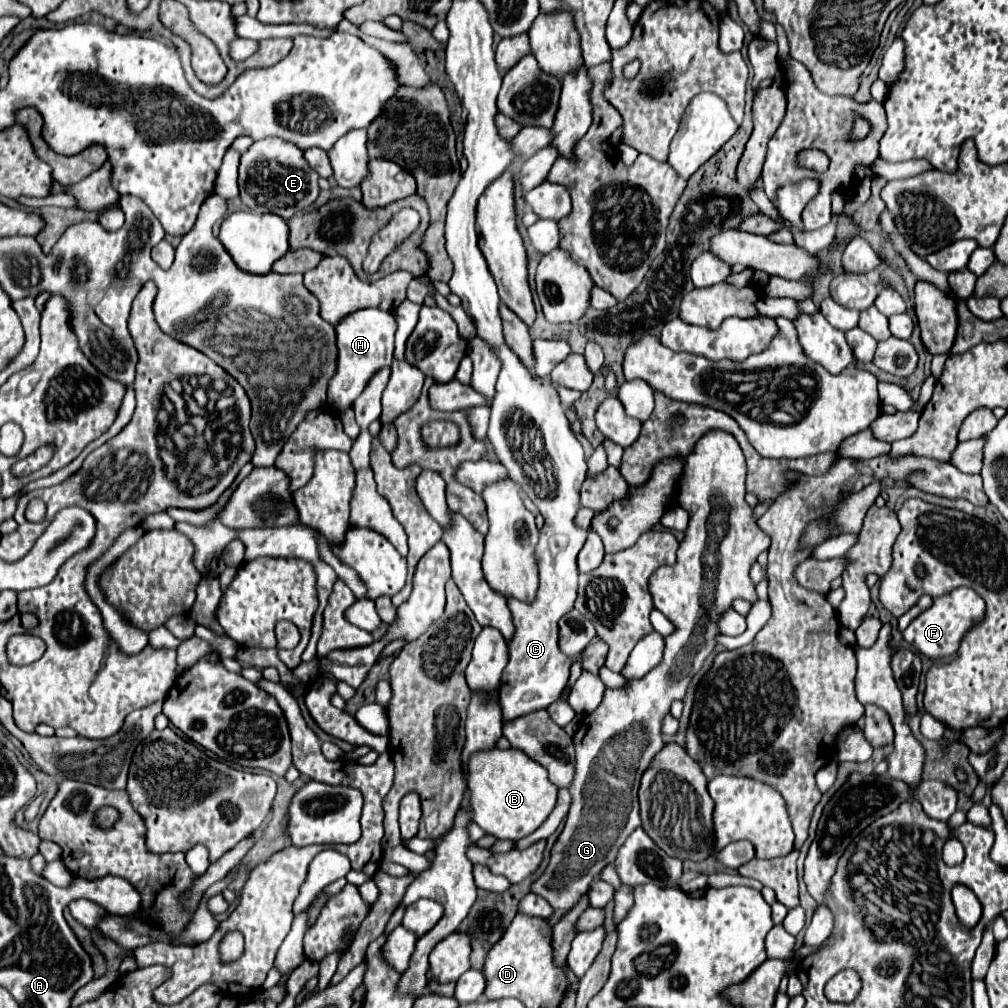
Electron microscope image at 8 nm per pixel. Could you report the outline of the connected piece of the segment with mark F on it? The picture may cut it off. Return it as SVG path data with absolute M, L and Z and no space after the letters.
M969 587L953 589L947 595L941 595L933 599L933 605L923 611L913 623L903 631L903 639L915 649L927 655L929 659L943 659L949 655L955 655L959 649L959 643L963 635L983 619L985 615L985 601Z

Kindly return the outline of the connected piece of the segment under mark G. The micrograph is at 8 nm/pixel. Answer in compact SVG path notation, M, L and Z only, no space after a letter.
M712 429L701 435L701 439L695 443L693 451L687 457L683 477L679 481L677 503L689 513L689 525L677 551L677 563L671 567L659 567L649 581L653 605L675 625L675 633L665 637L663 661L645 677L629 679L623 689L607 689L601 705L587 715L589 723L585 721L573 737L577 751L577 767L573 785L569 789L573 797L571 811L567 815L565 829L551 851L549 867L533 883L531 889L533 893L549 899L551 907L555 909L553 917L549 919L551 925L555 925L557 919L561 919L561 915L565 915L581 899L581 895L587 893L589 885L601 875L603 867L615 861L615 855L625 843L625 839L637 827L641 827L637 799L641 775L645 773L657 751L665 747L665 741L661 737L661 725L671 709L671 703L685 699L691 679L699 673L705 659L717 647L715 637L721 635L721 631L717 631L717 619L721 619L721 615L731 609L731 603L735 599L747 599L751 603L757 601L757 591L755 583L749 577L749 569L757 561L759 553L769 549L771 541L769 535L765 535L757 527L753 507L749 507L745 501L745 473L747 465L739 443L731 433L721 429Z

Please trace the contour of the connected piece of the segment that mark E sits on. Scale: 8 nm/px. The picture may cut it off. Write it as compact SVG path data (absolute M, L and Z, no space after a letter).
M261 139L255 141L247 153L241 155L239 165L239 189L241 201L253 213L277 213L283 219L291 219L295 213L313 205L319 197L319 175L305 163L303 151L289 141Z

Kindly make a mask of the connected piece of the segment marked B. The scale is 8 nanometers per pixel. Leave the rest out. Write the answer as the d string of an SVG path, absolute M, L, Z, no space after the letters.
M491 749L469 759L469 789L473 821L497 839L517 841L531 835L555 809L559 787L549 783L545 767L517 749Z

